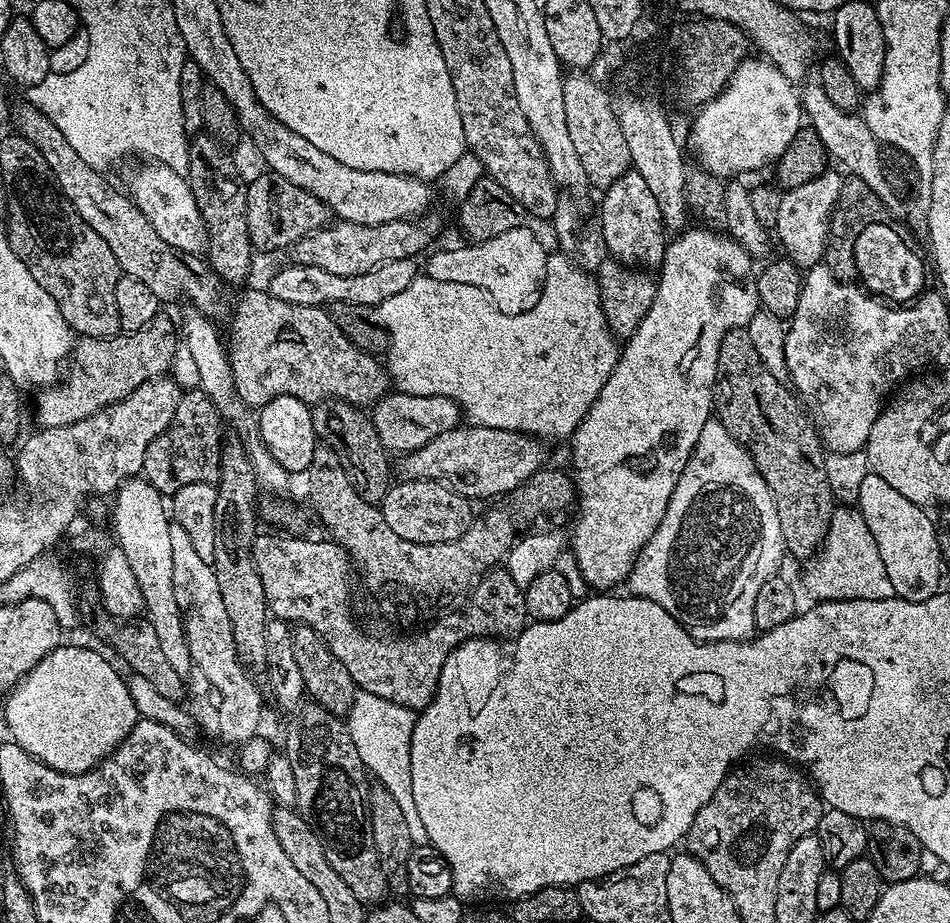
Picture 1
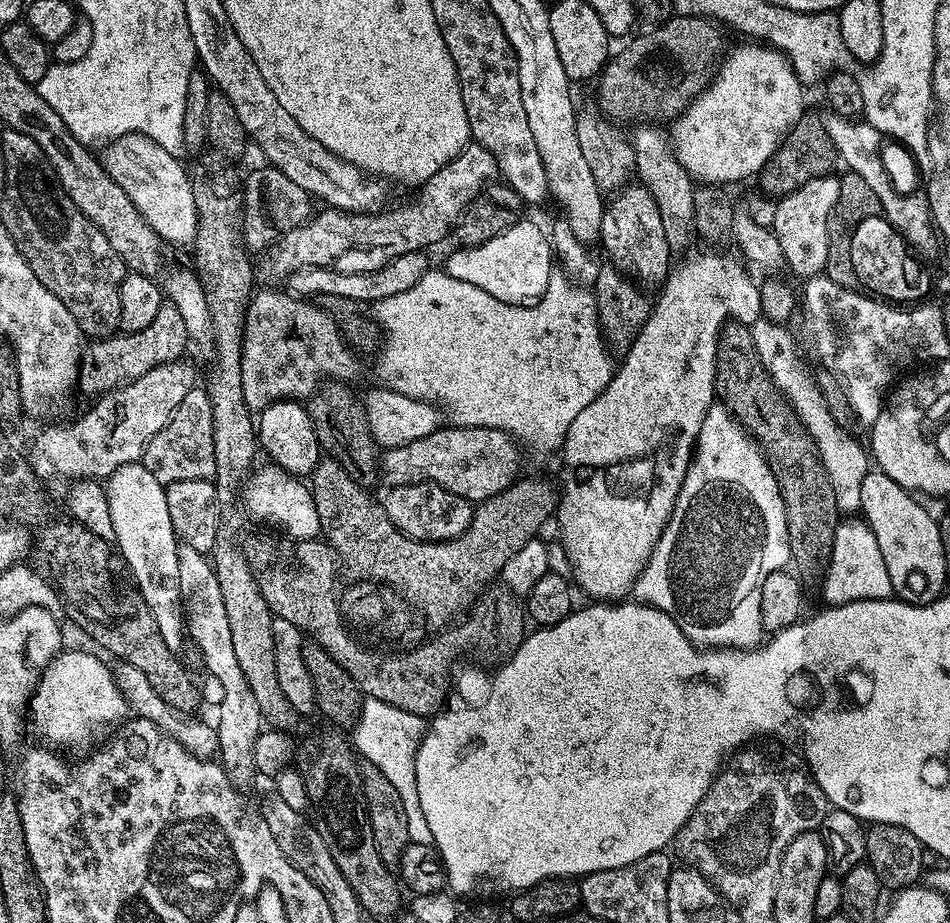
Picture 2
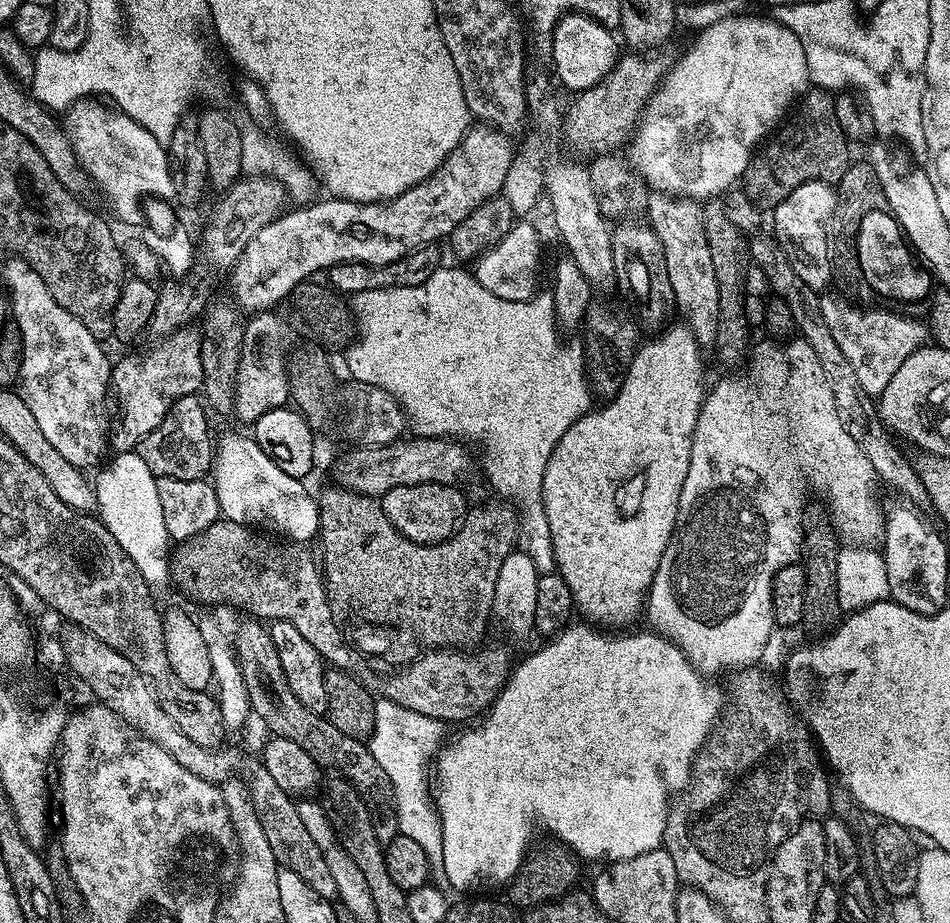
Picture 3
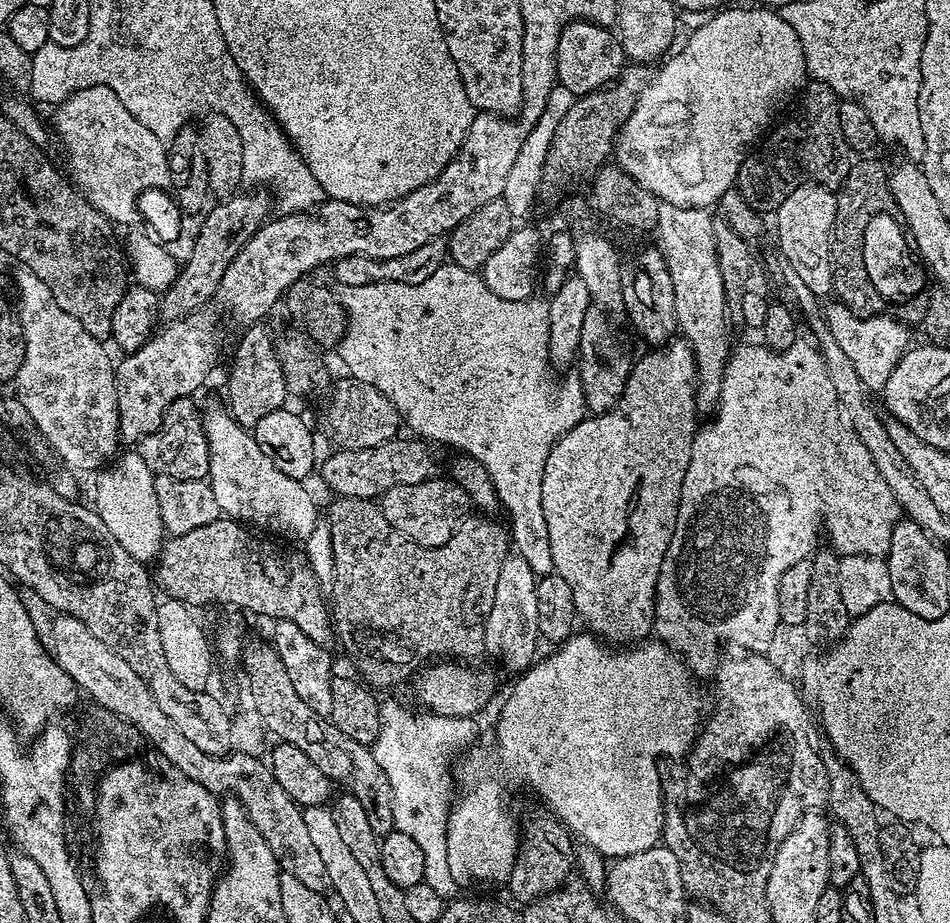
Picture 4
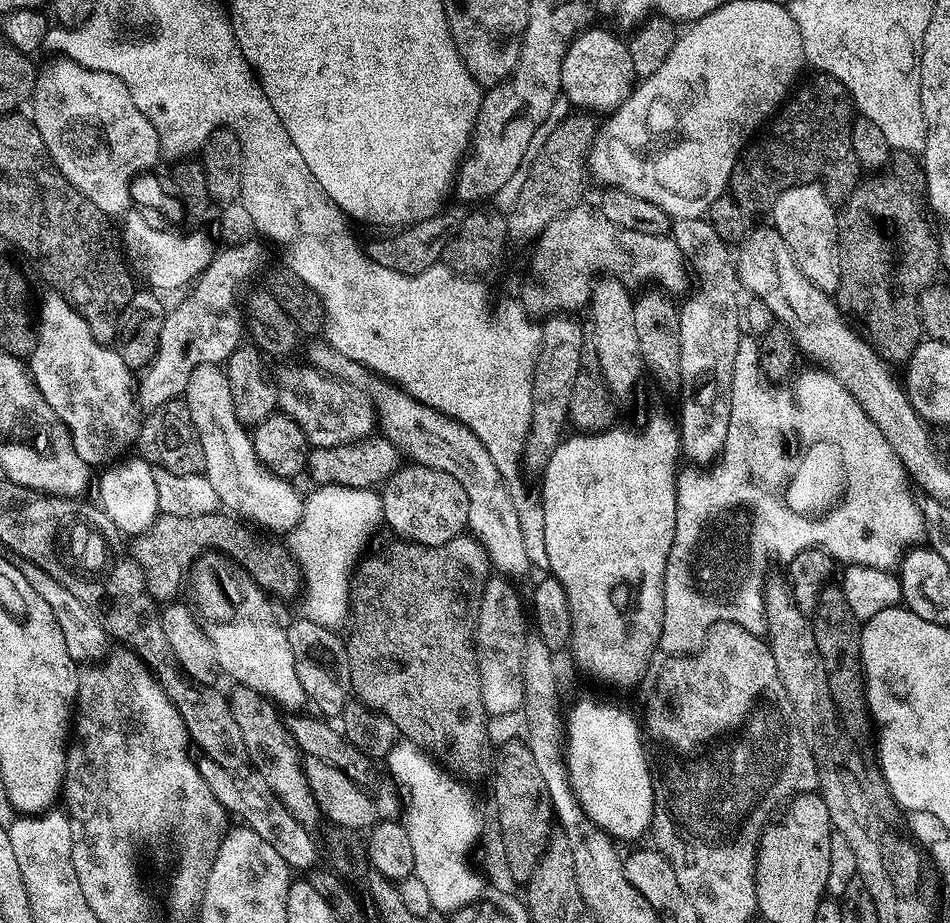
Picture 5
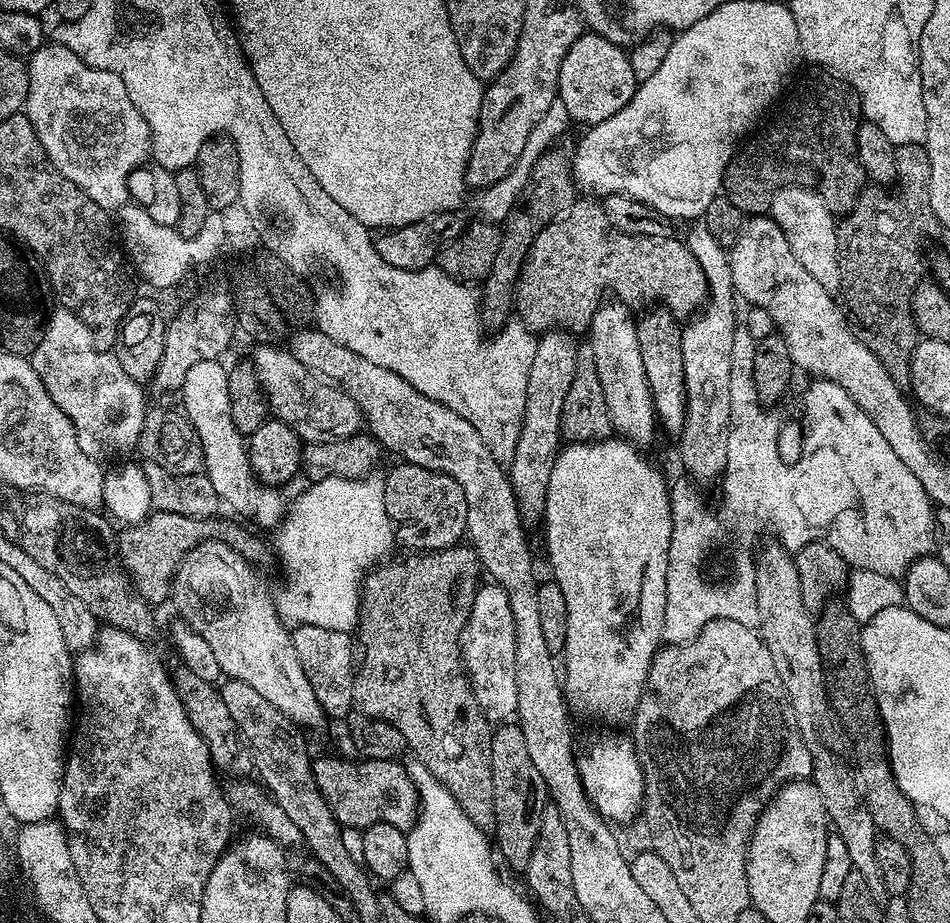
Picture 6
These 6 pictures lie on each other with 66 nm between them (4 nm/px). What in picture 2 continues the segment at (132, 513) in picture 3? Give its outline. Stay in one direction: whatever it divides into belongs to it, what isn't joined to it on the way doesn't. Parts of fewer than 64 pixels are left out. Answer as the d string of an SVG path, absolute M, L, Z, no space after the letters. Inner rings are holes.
M142 462L127 463L119 467L110 477L107 477L105 492L110 506L110 516L114 525L115 547L121 552L134 578L135 587L142 594L147 609L154 616L158 625L158 632L164 642L172 649L179 649L183 640L186 640L186 621L184 607L181 602L181 575L178 572L179 539L172 528L170 514L166 505L165 485L160 484L154 474L146 470Z

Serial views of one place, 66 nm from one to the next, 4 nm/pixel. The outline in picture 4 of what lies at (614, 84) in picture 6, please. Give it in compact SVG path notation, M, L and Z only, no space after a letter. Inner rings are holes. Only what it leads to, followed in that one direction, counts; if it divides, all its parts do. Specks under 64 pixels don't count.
M574 20L564 27L562 34L558 38L556 79L559 87L570 90L573 97L579 98L585 96L588 92L597 92L604 85L611 84L620 75L620 70L625 63L626 57L619 39L609 29L601 28L598 24L590 24L587 20Z

